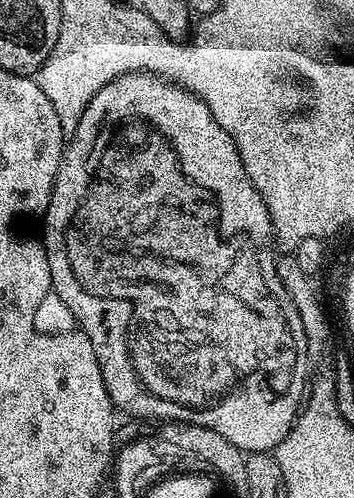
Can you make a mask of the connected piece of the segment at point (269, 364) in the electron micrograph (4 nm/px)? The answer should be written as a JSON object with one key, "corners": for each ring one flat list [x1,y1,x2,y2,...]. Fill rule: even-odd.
{"corners":[[140,71,137,73,126,73,120,77,113,78,97,95,93,95,91,102,85,107,81,119,77,123,75,132,70,134,63,150,63,162,59,164,59,170,55,176,55,186,49,199,49,207,45,216,42,218,43,233,41,240,43,246,47,249,47,258,51,268,51,287,54,296,59,296,59,301,79,320,78,328,85,334,89,335,89,343,93,343,93,349,97,351,97,363,101,367,101,379,105,379,105,387,109,391,109,399,116,407,120,414,128,413,131,417,148,417,151,421,167,421,163,423,182,423,183,425,200,425,209,427,217,431,219,435,225,435,229,443,233,443,238,449,243,450,244,454,248,453,271,453,289,435,289,431,295,425,295,419,298,417,301,406,305,401,305,394,309,389,309,342,303,324,299,318,298,308,292,307,291,301,287,298,285,290,280,289,273,275,275,257,271,254,271,245,273,249,273,226,271,223,271,214,267,212,267,205,261,199,257,187,249,179,245,171,245,163,241,163,241,155,237,151,237,143,217,123,213,117,213,111,206,103,195,93,190,93,184,85,176,85,167,80,165,77,159,77,156,73,150,71]]}

